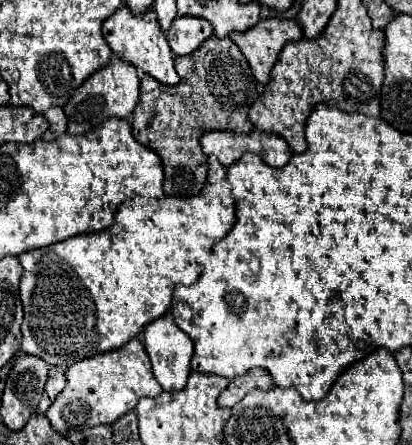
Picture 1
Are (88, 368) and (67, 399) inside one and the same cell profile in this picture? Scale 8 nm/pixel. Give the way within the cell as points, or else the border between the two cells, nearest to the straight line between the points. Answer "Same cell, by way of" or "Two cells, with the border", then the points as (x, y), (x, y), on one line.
Same cell, by way of (74, 395)

